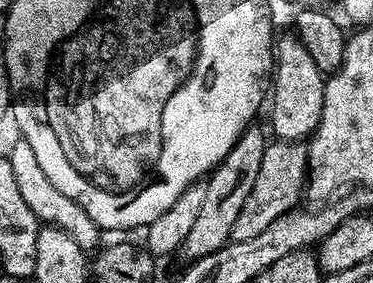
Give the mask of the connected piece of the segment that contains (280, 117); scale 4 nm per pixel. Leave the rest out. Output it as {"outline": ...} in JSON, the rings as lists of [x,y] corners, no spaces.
{"outline":[[[287,31],[283,37],[281,34],[276,41],[276,60],[272,66],[274,102],[270,105],[270,125],[277,140],[301,142],[313,134],[320,123],[325,86],[326,77],[316,67],[312,55],[308,55],[308,47],[293,32]]]}

